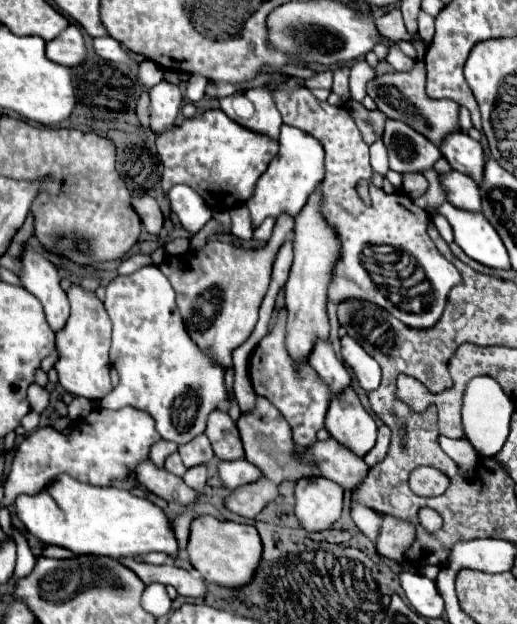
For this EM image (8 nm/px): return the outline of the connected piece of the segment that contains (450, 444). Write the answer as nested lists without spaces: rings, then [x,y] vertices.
[[[440,436],[440,446],[460,466],[462,474],[466,478],[472,478],[476,464],[478,464],[478,454],[476,454],[474,446],[470,446],[468,440],[452,440],[446,436]]]

